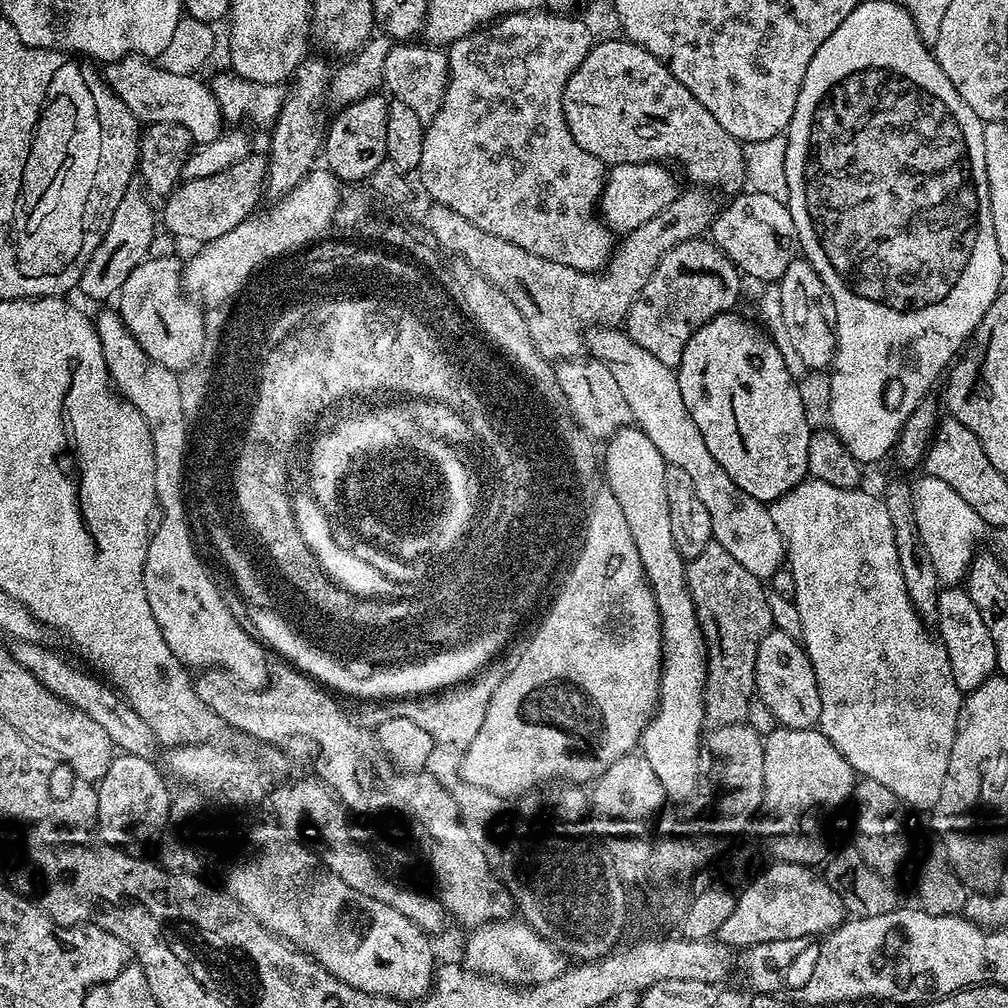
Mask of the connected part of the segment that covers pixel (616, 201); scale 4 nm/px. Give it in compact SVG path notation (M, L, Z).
M660 162L650 164L614 164L607 169L604 192L598 205L602 219L613 233L627 234L642 222L650 222L658 210L666 210L678 195L676 180L672 172Z

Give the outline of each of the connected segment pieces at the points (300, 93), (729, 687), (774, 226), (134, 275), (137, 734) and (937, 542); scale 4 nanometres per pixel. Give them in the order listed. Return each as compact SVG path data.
M307 57L296 68L294 88L285 97L282 110L276 123L273 124L270 135L270 150L268 150L268 178L267 191L274 193L275 197L281 197L288 193L315 167L326 130L322 124L320 112L320 96L325 95L328 85L331 83L332 70L327 64L318 59Z
M715 542L708 544L702 554L687 561L684 577L688 580L688 593L696 607L700 633L704 636L704 644L708 648L708 669L704 675L705 721L718 728L727 724L743 724L747 718L747 702L756 690L758 646L765 634L774 628L768 592L761 577L750 574L750 570L742 566L742 562L730 558L724 547Z
M744 190L741 196L736 196L729 202L728 208L715 213L710 224L710 239L717 248L721 248L736 263L736 267L745 277L753 276L753 281L756 282L778 282L782 274L786 274L786 266L790 266L790 262L794 259L794 249L798 244L794 230L794 218L790 218L787 203L751 190Z
M155 256L130 270L130 278L122 282L118 293L118 311L130 334L134 334L138 346L146 350L150 359L173 367L178 362L189 360L199 348L203 318L201 309L193 308L182 287L181 261L171 260L168 256Z
M13 639L10 651L18 662L18 666L30 670L30 674L34 674L34 678L38 678L38 682L42 682L42 686L46 686L46 690L50 690L58 698L78 706L78 710L90 714L90 718L94 718L94 722L98 722L98 726L102 726L102 730L106 730L113 745L121 753L151 753L154 737L150 726L146 726L146 722L142 722L142 718L138 718L138 714L134 714L134 710L111 684L95 675L92 677L88 673L74 668L68 661L44 647L43 643L31 644L25 640Z
M931 474L921 477L914 484L914 503L922 542L926 542L926 551L929 552L930 559L934 562L934 570L941 581L948 586L959 585L967 577L977 555L976 543L986 533L985 522L978 518L974 506L968 505L956 491L950 490L950 486L942 482L942 478Z

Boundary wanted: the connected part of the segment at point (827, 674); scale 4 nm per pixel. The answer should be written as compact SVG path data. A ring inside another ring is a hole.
M805 478L790 489L784 496L771 501L766 508L766 516L776 527L775 535L783 540L786 549L786 560L794 578L796 613L800 619L800 636L804 650L807 652L814 678L818 686L818 694L822 702L818 730L830 742L846 762L850 762L857 777L882 782L886 790L894 790L901 804L912 808L931 809L939 796L943 776L946 774L947 760L952 753L956 737L956 723L962 703L962 693L954 686L954 674L950 670L950 658L944 645L939 643L935 635L927 632L925 621L914 610L910 602L910 594L906 594L906 582L902 582L902 566L898 562L898 546L894 546L894 530L890 526L890 514L886 510L883 499L879 495L871 496L860 488L839 488L830 486L830 482L822 482Z

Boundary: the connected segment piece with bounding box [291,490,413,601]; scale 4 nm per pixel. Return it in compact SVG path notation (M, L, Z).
M294 490L291 493L291 501L294 518L297 520L298 531L302 534L302 539L306 546L310 548L310 553L314 554L318 566L321 570L340 588L344 588L350 595L357 598L378 600L378 601L407 601L412 595L411 583L406 581L384 580L378 570L372 570L372 566L363 559L359 559L351 550L351 547L340 545L336 540L337 533L332 528L329 513L322 512L320 508L308 500L310 491L301 493Z

